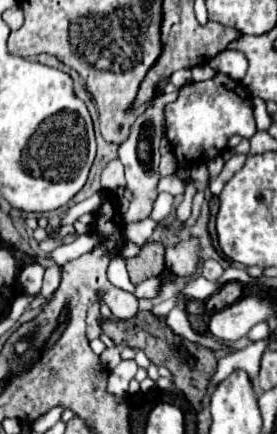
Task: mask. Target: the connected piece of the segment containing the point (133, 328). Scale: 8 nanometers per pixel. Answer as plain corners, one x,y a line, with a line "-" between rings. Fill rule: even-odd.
138,312
130,320
116,320
116,322
108,322
108,320
100,318
100,326
102,326
102,332
108,334
114,340
114,344
128,346
128,348
134,348
134,350
144,350
144,354
150,358
152,364
166,366
172,372
174,386
192,402
192,406
196,410
202,410
202,400
206,396
208,382
210,382
212,374
216,372
218,360
216,360
214,350
186,342
184,338
176,336
166,326
166,318
154,316
152,312

